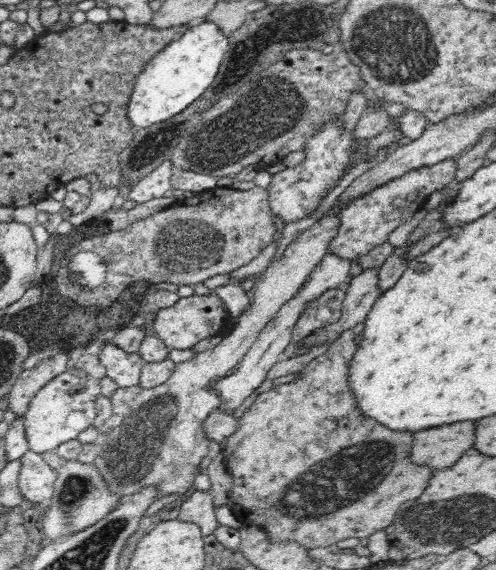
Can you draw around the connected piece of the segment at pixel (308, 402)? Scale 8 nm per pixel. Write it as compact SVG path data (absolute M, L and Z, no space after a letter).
M352 330L342 332L340 337L329 345L328 350L315 357L303 370L297 372L293 381L285 384L269 385L262 389L248 409L243 412L239 426L235 434L226 439L226 445L222 449L223 460L233 481L233 489L230 496L231 507L236 510L243 525L259 526L264 532L269 533L273 541L295 541L307 550L319 547L328 547L331 544L341 542L351 536L367 538L375 532L385 530L396 518L400 507L409 501L415 501L427 489L432 473L435 471L427 465L417 465L411 461L411 448L413 433L409 431L395 431L379 421L365 417L357 411L357 399L349 387L349 366L357 352L358 344L355 342L355 333Z

